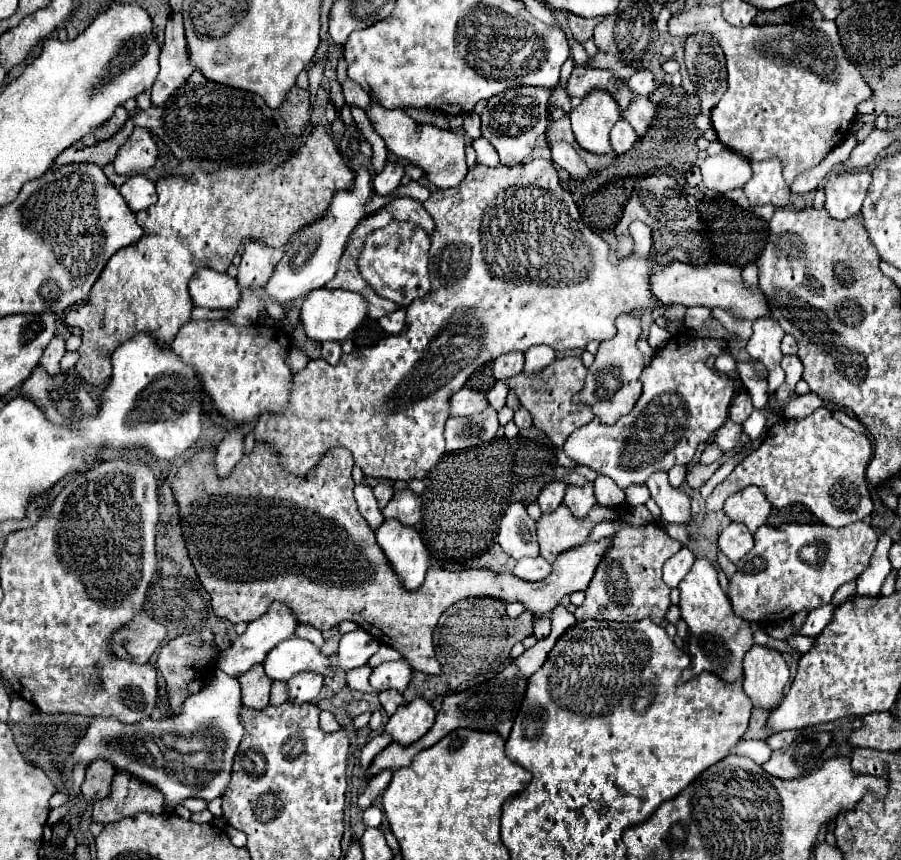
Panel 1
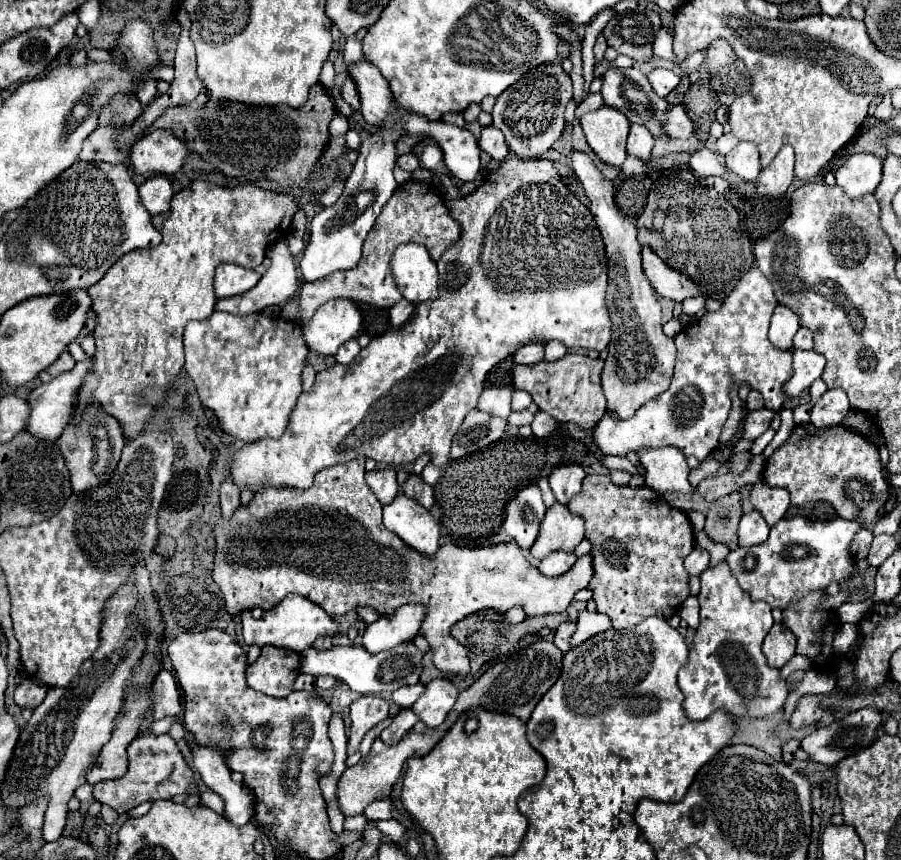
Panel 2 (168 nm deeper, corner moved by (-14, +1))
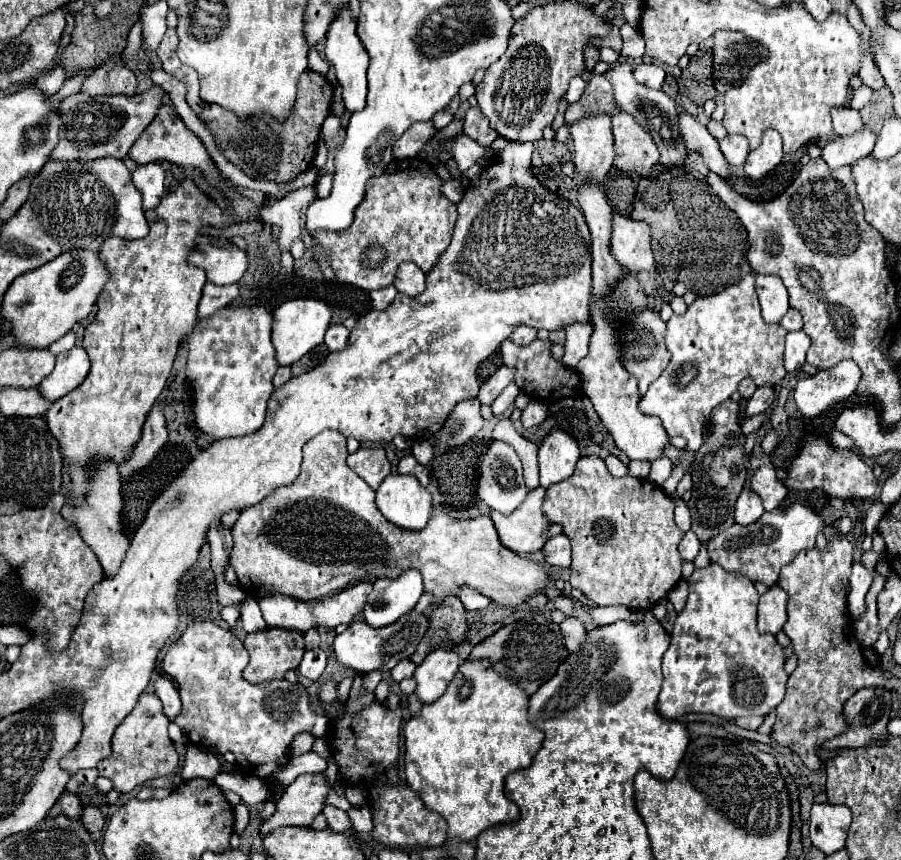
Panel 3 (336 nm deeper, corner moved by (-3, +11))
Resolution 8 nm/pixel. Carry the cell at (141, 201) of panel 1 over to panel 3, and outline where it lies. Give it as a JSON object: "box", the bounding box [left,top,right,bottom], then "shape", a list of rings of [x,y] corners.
{"box":[133,164,165,210],"shape":[[[145,164],[133,172],[133,184],[143,196],[143,208],[153,210],[165,192],[165,174],[159,164]]]}

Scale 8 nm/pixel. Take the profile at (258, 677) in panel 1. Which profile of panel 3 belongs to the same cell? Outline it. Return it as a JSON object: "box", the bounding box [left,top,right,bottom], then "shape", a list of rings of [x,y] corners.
{"box":[243,628,305,682],"shape":[[[265,628],[255,634],[247,634],[243,640],[249,652],[249,664],[243,670],[243,678],[249,682],[281,680],[287,670],[295,670],[305,654],[303,634],[293,630]]]}

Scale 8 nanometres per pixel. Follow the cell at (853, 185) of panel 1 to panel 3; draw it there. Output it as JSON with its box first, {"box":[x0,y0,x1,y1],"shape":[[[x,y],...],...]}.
{"box":[821,128,877,170],"shape":[[[865,128],[853,136],[839,136],[839,138],[829,140],[823,146],[821,158],[827,162],[827,166],[831,170],[837,170],[843,166],[853,166],[857,160],[871,154],[875,140],[877,140],[877,136],[869,128]]]}

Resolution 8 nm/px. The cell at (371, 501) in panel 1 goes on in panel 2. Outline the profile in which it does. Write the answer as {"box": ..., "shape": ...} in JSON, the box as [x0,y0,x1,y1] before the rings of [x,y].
{"box":[366,466,398,506],"shape":[[[380,466],[372,472],[366,472],[366,482],[376,494],[376,498],[382,502],[382,506],[390,504],[390,500],[398,494],[396,470],[392,466]]]}

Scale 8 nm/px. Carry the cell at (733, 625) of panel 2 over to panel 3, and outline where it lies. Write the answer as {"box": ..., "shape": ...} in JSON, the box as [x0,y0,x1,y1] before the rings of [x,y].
{"box":[659,562,787,720],"shape":[[[711,562],[705,568],[695,568],[689,584],[689,598],[683,612],[679,612],[669,650],[663,656],[663,688],[659,694],[659,712],[665,718],[675,718],[677,714],[705,712],[717,714],[727,720],[741,716],[761,714],[767,716],[777,708],[785,696],[787,674],[783,670],[785,654],[777,644],[775,636],[757,632],[757,590],[753,582],[737,572],[727,572],[719,564]]]}

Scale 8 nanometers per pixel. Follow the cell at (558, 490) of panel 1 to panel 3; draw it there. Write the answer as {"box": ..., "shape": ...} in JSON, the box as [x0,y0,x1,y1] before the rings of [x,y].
{"box":[539,430,579,488],"shape":[[[553,430],[539,446],[539,480],[543,488],[563,482],[575,470],[579,460],[579,448],[575,438],[561,430]]]}

